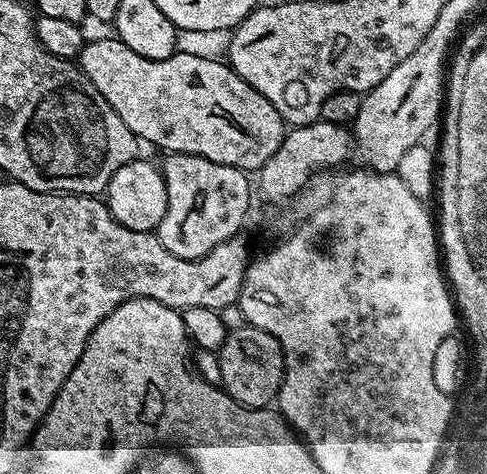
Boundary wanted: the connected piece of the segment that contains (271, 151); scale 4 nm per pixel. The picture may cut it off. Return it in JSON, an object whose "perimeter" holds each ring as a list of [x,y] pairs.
{"perimeter":[[[116,35],[108,36],[97,37],[94,41],[93,38],[86,40],[81,49],[79,68],[86,79],[93,84],[95,91],[99,91],[99,95],[103,95],[103,99],[107,99],[107,103],[111,103],[115,115],[119,115],[119,119],[123,119],[123,123],[127,123],[129,130],[144,144],[146,141],[147,144],[154,145],[157,149],[165,149],[166,154],[190,153],[199,155],[203,159],[211,159],[211,163],[223,163],[246,171],[259,171],[263,167],[263,163],[267,163],[267,159],[271,159],[271,155],[275,155],[275,151],[279,151],[279,143],[283,143],[287,132],[287,122],[281,118],[279,111],[275,111],[271,102],[263,99],[263,95],[259,95],[259,91],[255,91],[255,87],[251,87],[251,83],[244,81],[224,60],[199,59],[196,55],[183,55],[178,52],[171,54],[167,59],[143,59],[143,55],[135,55],[135,51],[131,51],[131,47],[127,47],[127,43],[123,43]]]}

